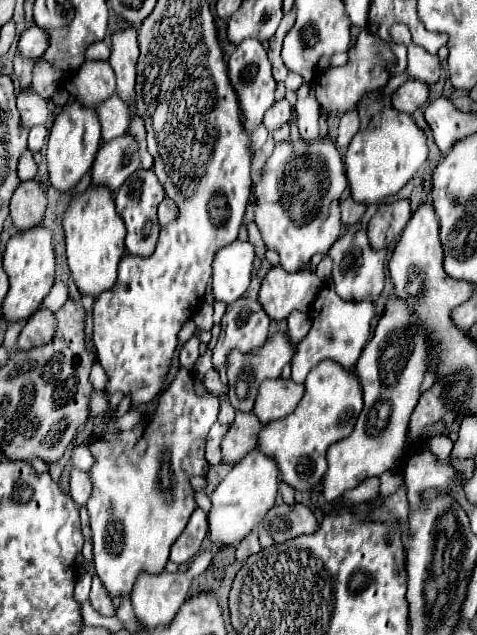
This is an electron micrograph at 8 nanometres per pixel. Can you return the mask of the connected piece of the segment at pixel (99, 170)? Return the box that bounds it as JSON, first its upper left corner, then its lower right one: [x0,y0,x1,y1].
[93,134,139,192]

